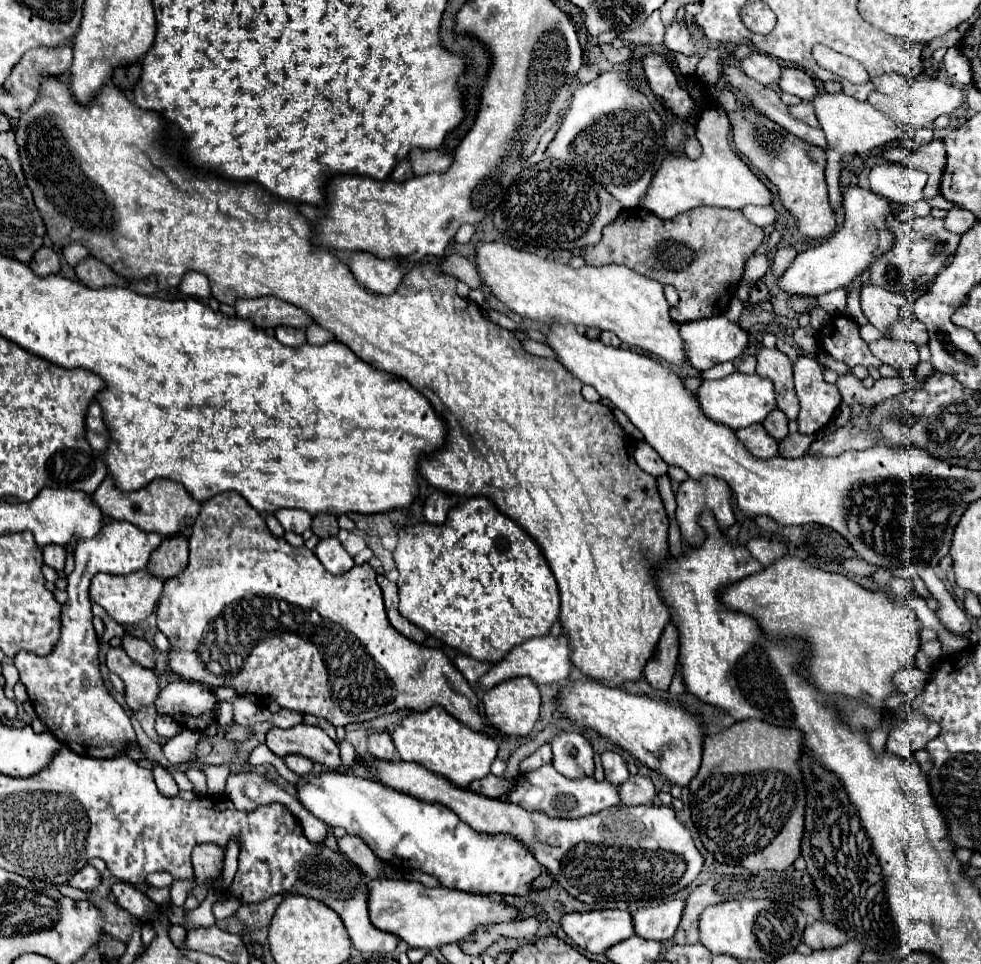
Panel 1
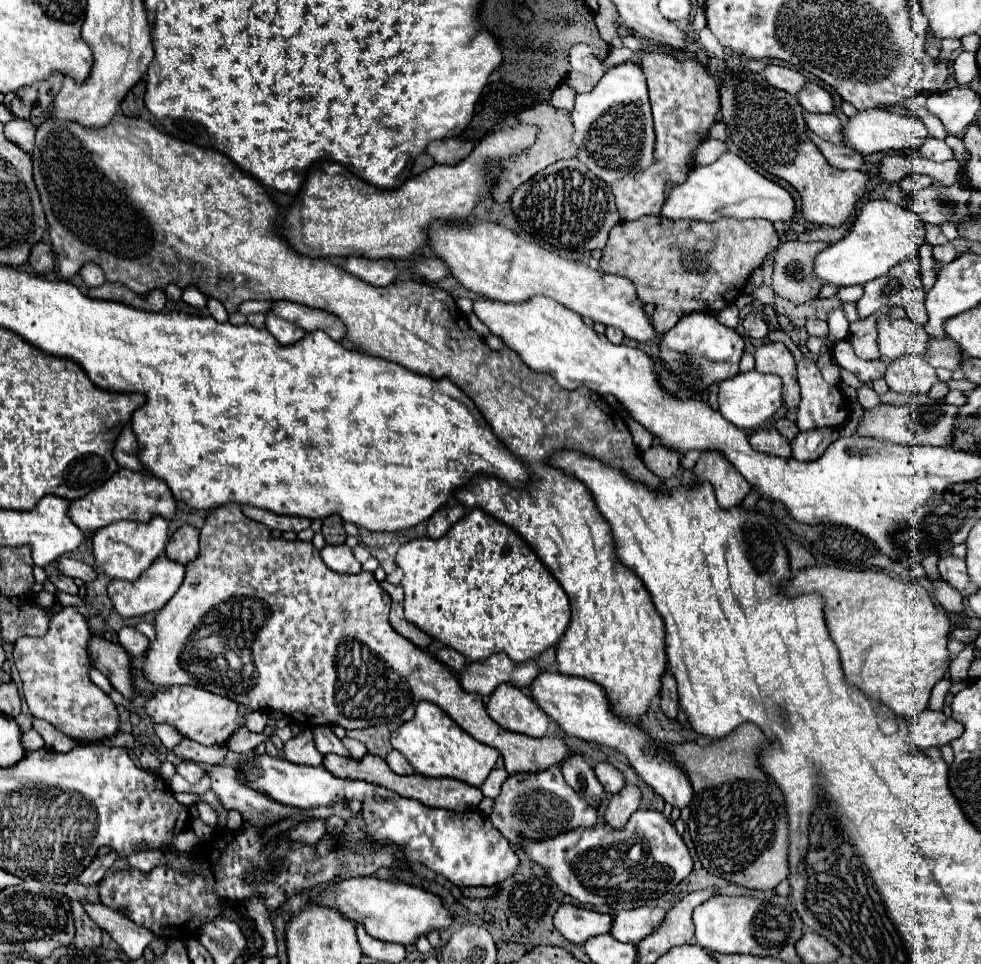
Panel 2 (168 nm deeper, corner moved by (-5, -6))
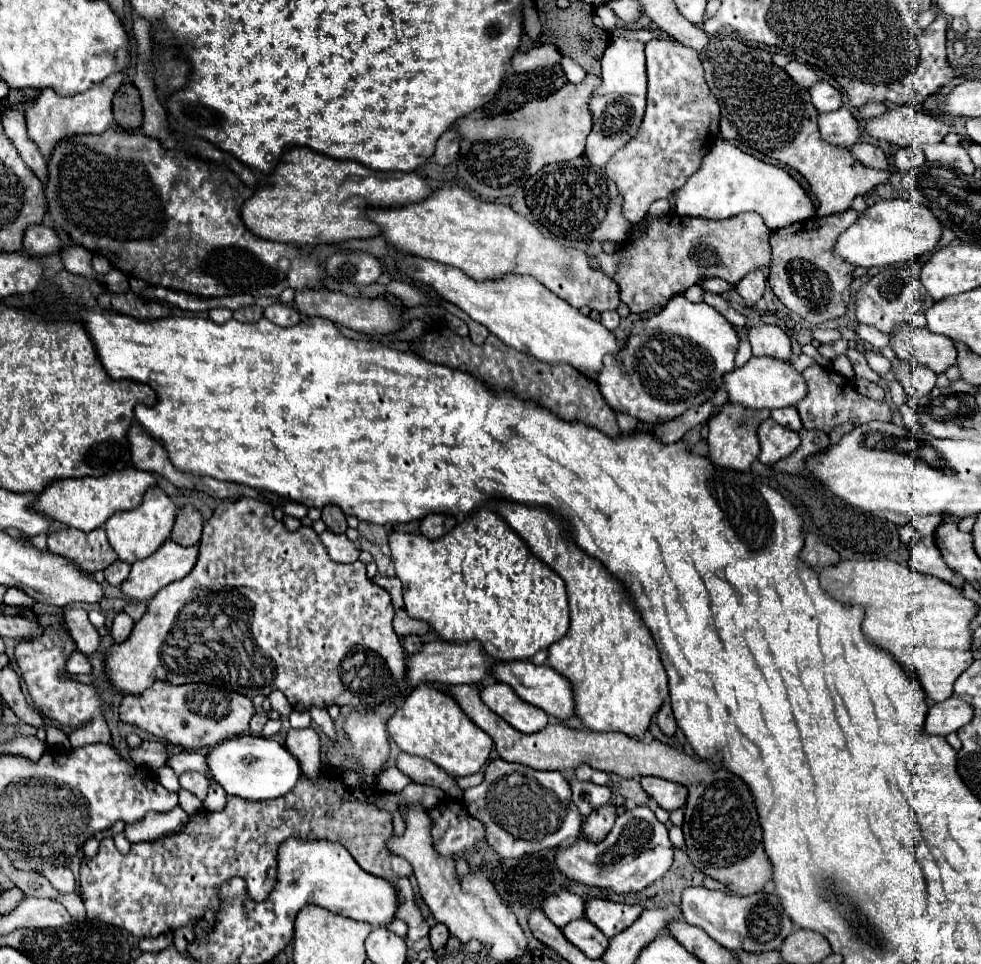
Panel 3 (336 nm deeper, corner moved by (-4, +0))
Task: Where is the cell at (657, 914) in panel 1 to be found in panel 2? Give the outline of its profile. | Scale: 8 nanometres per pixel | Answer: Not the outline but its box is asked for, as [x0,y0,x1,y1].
[609,905,665,942]

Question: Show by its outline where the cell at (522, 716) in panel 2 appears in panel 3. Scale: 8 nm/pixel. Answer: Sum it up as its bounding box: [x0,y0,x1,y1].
[482,682,548,734]

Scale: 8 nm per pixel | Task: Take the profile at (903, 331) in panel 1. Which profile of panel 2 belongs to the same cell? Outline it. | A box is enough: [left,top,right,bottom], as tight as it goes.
[925,338,961,372]

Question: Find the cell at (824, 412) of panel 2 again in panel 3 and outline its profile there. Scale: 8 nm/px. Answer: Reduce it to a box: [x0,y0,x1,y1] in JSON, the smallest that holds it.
[796,366,890,432]

